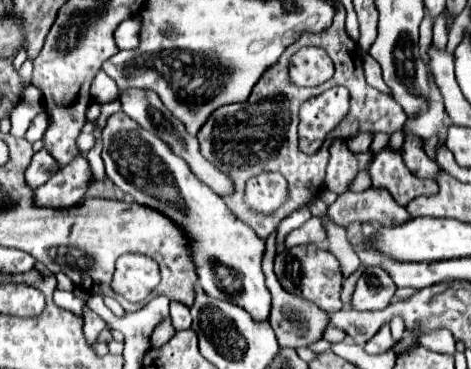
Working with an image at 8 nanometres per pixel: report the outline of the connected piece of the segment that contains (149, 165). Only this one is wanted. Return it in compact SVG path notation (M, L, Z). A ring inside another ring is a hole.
M120 111L108 117L102 131L102 145L102 159L114 185L130 193L136 203L164 213L188 231L202 289L216 299L240 305L256 317L256 321L268 321L272 297L262 273L264 241L238 217L232 217L232 211L212 189L196 181L182 157L176 157L160 137L140 129L126 113Z

